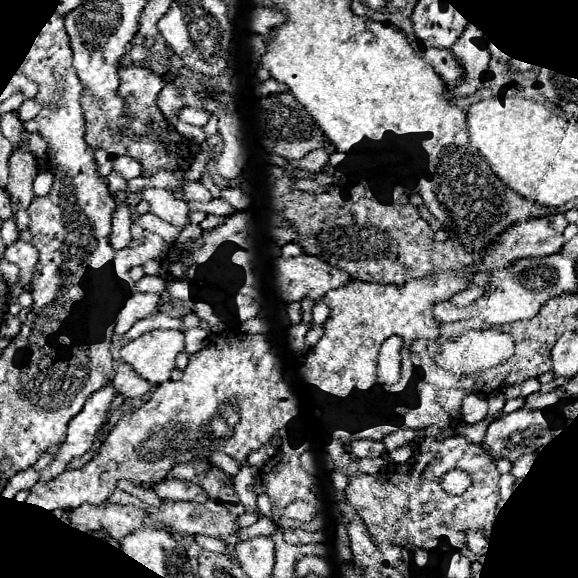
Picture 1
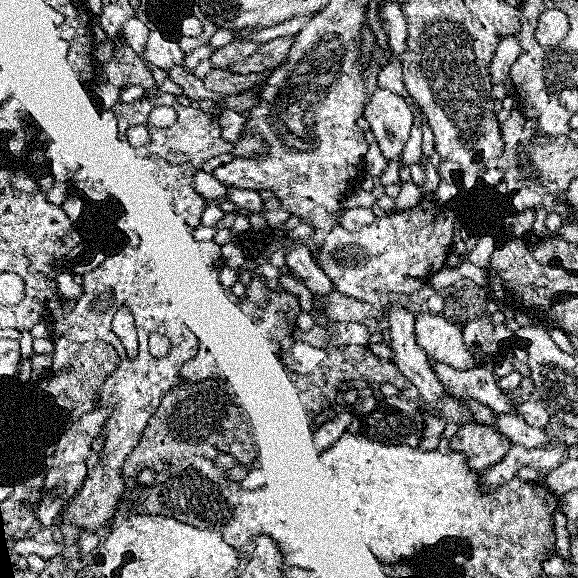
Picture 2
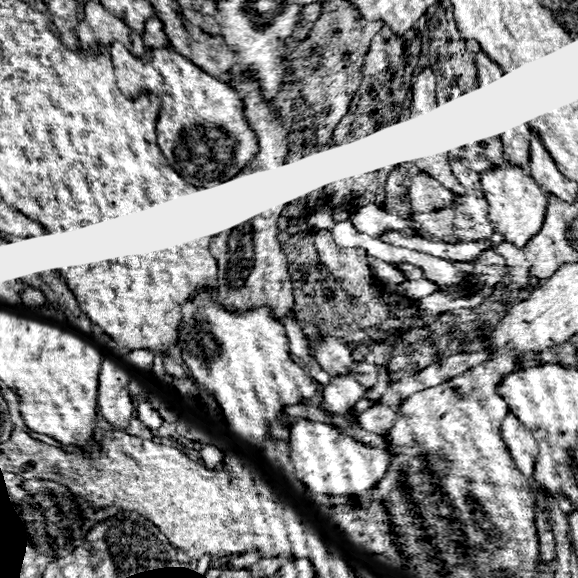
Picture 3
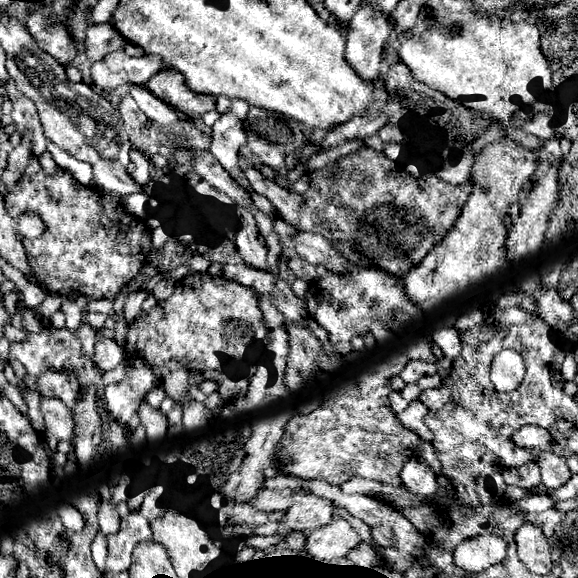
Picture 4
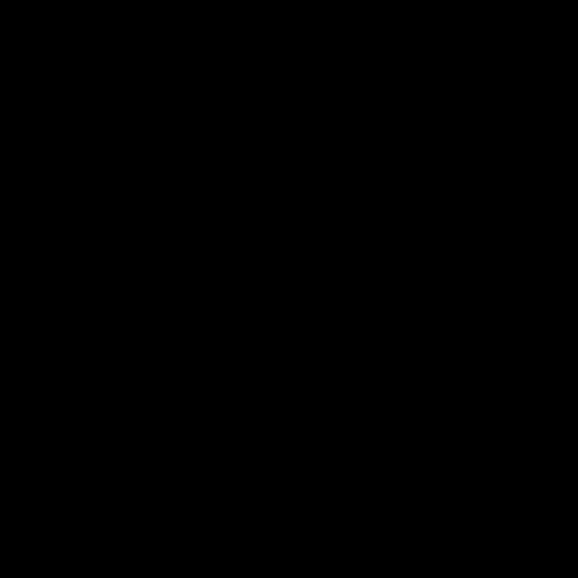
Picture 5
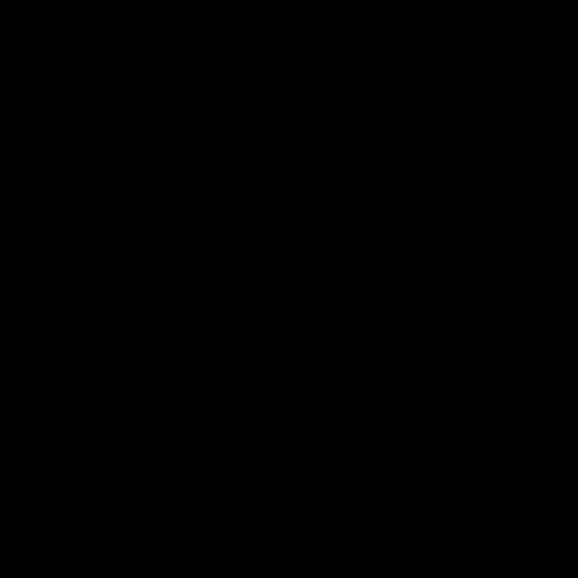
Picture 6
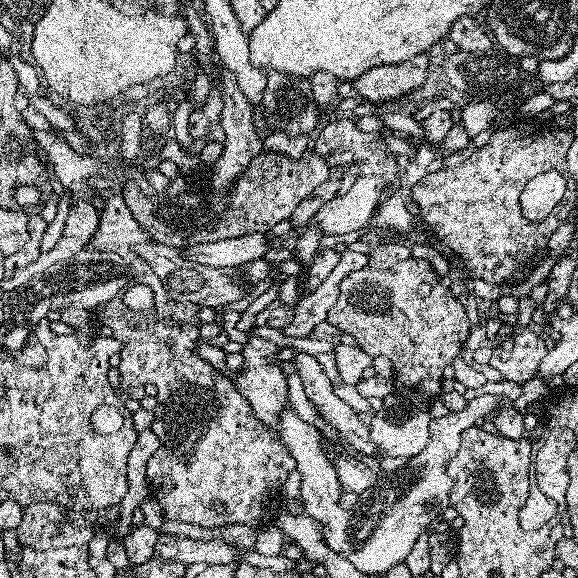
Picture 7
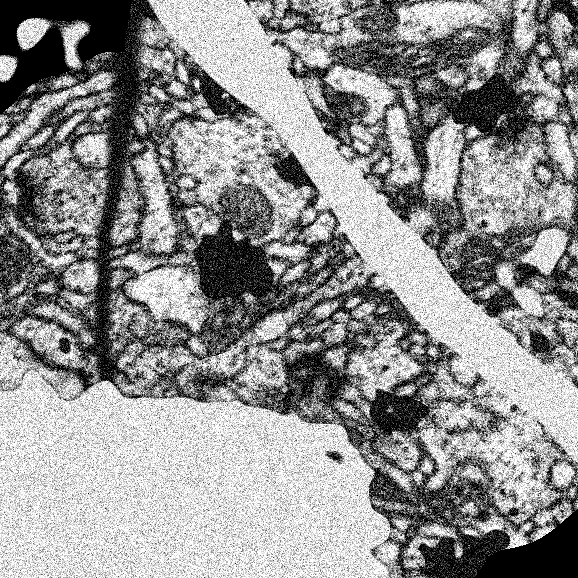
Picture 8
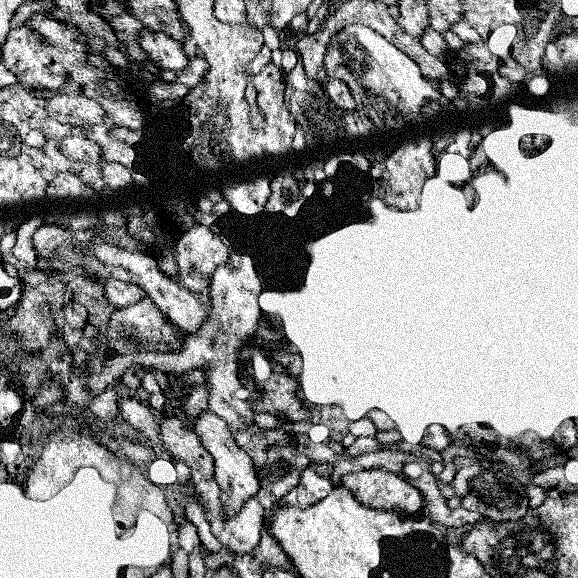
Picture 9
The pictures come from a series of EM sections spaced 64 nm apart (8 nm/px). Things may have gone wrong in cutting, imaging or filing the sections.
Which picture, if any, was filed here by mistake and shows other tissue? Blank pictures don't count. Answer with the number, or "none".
3

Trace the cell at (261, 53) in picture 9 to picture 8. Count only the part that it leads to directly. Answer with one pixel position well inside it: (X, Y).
(559, 148)

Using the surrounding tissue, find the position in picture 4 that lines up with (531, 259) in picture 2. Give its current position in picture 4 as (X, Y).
(84, 265)

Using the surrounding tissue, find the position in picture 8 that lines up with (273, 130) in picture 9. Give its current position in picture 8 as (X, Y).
(497, 166)

